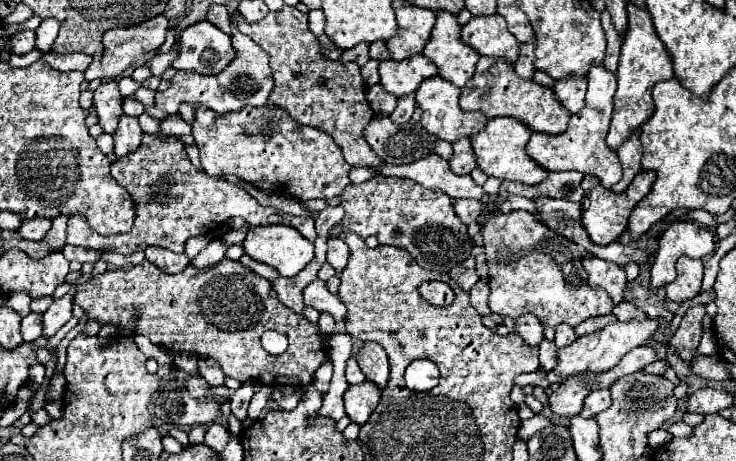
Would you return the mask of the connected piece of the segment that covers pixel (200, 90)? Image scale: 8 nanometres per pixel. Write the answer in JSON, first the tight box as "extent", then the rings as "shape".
{"extent":[156,11,272,114],"shape":[[[236,11],[231,15],[232,26],[232,46],[236,50],[236,58],[216,76],[202,76],[198,72],[188,72],[188,70],[180,70],[174,74],[174,78],[170,80],[168,90],[164,92],[156,92],[156,106],[176,114],[182,102],[194,104],[194,106],[202,106],[208,110],[214,110],[216,114],[228,114],[228,112],[238,112],[246,106],[264,106],[270,92],[272,92],[272,70],[268,64],[268,54],[248,36],[244,36],[237,26],[236,18],[240,13]]]}

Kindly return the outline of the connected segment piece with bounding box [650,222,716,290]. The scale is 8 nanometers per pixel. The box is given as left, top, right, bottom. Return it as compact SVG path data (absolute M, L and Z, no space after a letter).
M676 222L660 238L660 250L650 270L650 288L658 290L672 282L676 270L674 264L680 256L706 258L714 252L714 234L696 222Z

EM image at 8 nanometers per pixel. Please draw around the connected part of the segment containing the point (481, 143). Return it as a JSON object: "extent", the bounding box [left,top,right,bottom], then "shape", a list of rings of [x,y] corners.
{"extent":[470,118,548,186],"shape":[[[514,118],[488,120],[486,128],[470,138],[472,140],[472,152],[476,154],[478,168],[486,176],[494,176],[494,178],[500,178],[500,180],[522,182],[522,184],[528,184],[528,186],[540,184],[548,176],[548,172],[540,170],[540,166],[536,166],[536,162],[532,162],[532,158],[528,158],[528,154],[524,150],[530,134],[532,132],[522,122],[516,122]]]}

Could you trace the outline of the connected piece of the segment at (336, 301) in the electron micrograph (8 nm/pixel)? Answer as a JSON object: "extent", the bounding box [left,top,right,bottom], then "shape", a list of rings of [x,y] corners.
{"extent":[304,280,346,322],"shape":[[[314,280],[304,288],[304,304],[316,308],[318,312],[328,312],[336,322],[346,318],[346,306],[340,302],[340,298],[332,292],[328,292],[326,282]]]}

